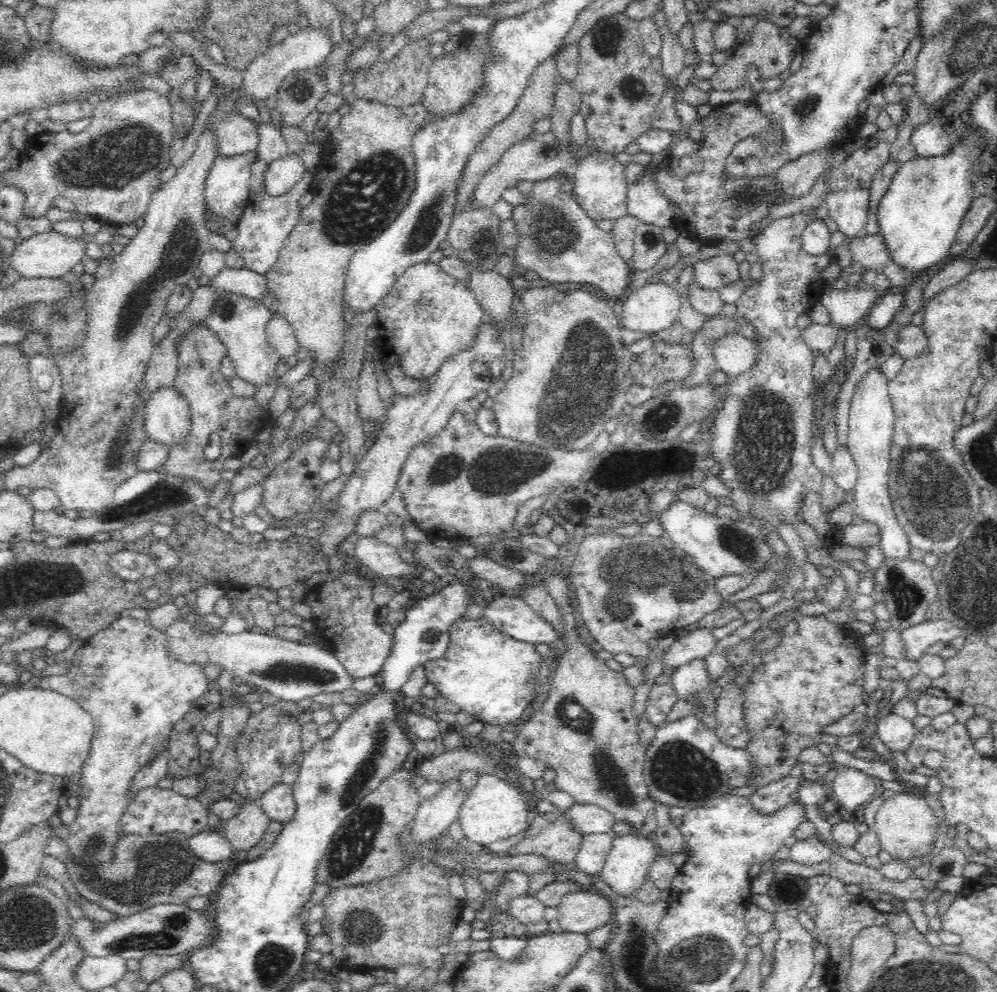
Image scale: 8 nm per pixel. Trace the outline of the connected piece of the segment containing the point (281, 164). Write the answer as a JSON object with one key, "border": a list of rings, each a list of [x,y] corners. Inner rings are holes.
{"border":[[[290,152],[280,160],[272,160],[265,174],[263,192],[272,198],[282,196],[302,180],[304,172],[305,166],[298,154]]]}

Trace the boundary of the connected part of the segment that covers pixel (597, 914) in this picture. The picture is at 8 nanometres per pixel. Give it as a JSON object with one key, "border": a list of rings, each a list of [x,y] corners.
{"border":[[[578,891],[566,894],[557,906],[556,920],[562,932],[588,935],[606,924],[612,923],[613,913],[610,901],[604,895],[592,891]]]}

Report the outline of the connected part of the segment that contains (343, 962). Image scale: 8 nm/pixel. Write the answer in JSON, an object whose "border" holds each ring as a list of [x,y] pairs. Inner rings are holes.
{"border":[[[418,857],[414,859],[409,866],[406,866],[398,876],[394,876],[394,878],[384,878],[384,880],[378,880],[378,882],[372,882],[372,884],[360,884],[360,886],[348,886],[333,891],[331,890],[321,901],[322,906],[325,908],[325,916],[320,922],[323,926],[321,934],[328,936],[333,944],[331,953],[335,958],[335,969],[344,968],[352,973],[382,967],[394,971],[396,970],[395,968],[399,966],[414,964],[431,968],[432,970],[439,970],[444,962],[444,949],[448,942],[451,941],[450,934],[452,934],[452,931],[461,918],[462,904],[452,897],[450,894],[450,887],[448,886],[448,884],[450,884],[448,879],[452,876],[452,871],[453,869],[450,867],[440,867],[440,864],[436,862],[428,862],[424,858]]]}

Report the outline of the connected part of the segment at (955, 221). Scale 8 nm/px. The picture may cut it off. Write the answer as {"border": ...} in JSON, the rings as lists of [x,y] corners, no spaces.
{"border":[[[968,128],[968,132],[964,132],[956,142],[952,142],[946,154],[930,157],[917,156],[904,164],[899,164],[898,172],[892,178],[886,194],[880,199],[879,234],[884,237],[884,245],[888,249],[892,263],[904,269],[909,277],[925,274],[950,259],[949,251],[956,241],[962,219],[976,197],[972,180],[972,175],[976,175],[976,160],[980,156],[976,134],[975,128]]]}

